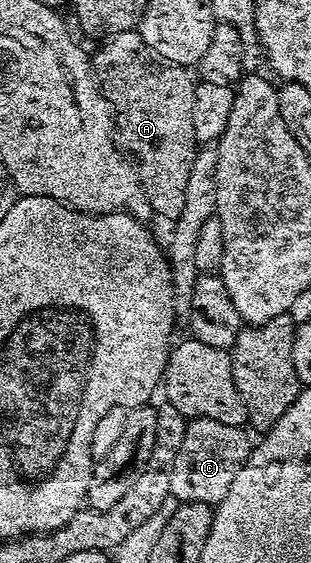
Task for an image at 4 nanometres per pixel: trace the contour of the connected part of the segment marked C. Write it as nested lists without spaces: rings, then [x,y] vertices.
[[[195,417],[184,431],[184,443],[176,451],[176,459],[172,463],[172,483],[170,493],[178,502],[204,503],[217,507],[228,495],[228,487],[232,487],[232,479],[244,467],[250,457],[252,448],[251,434],[241,425],[216,423],[216,419]]]

